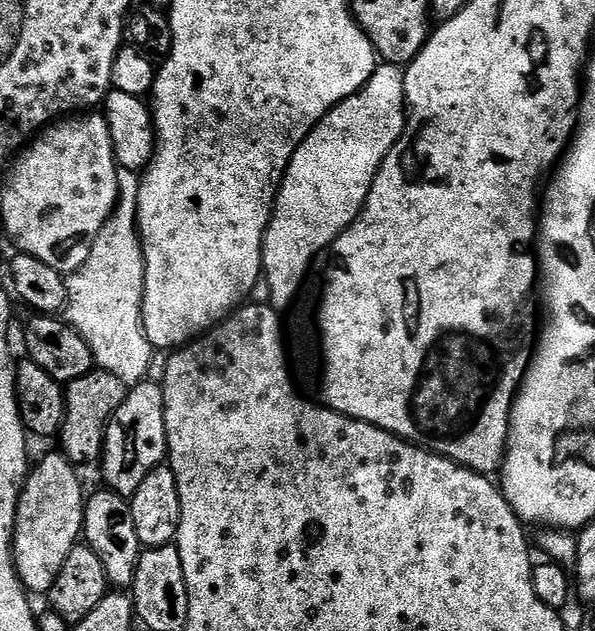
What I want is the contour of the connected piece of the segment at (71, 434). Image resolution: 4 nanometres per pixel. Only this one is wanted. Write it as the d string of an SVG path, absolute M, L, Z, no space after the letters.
M92 370L88 376L82 376L66 385L63 426L61 429L61 451L72 464L82 466L91 464L103 455L103 436L107 433L107 424L117 410L125 395L125 385L111 372Z

